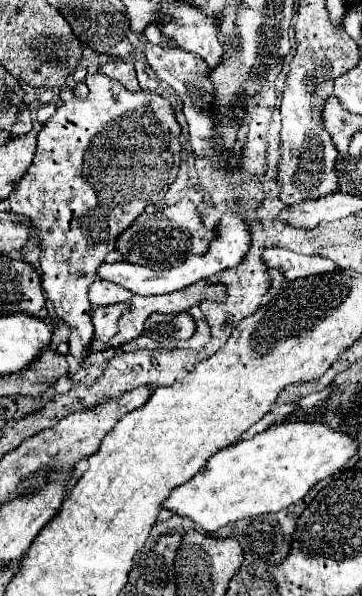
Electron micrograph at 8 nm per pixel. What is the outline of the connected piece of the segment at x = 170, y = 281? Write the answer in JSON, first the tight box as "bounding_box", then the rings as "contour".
{"bounding_box":[98,214,252,296],"contour":[[[224,214],[218,222],[220,226],[220,238],[216,242],[212,242],[210,250],[204,254],[204,256],[190,256],[182,266],[178,268],[170,268],[170,270],[162,270],[162,272],[156,272],[152,268],[146,268],[146,266],[140,266],[140,264],[128,264],[128,262],[114,262],[114,264],[102,264],[98,268],[98,276],[104,278],[104,280],[110,280],[110,282],[118,282],[120,286],[128,288],[130,292],[134,294],[140,294],[140,296],[158,296],[158,294],[168,294],[168,292],[176,292],[176,290],[182,290],[194,282],[200,282],[200,280],[206,280],[206,278],[212,278],[214,274],[226,270],[226,268],[236,268],[244,256],[248,254],[250,250],[250,244],[252,244],[252,232],[250,232],[250,226],[236,214]]]}

